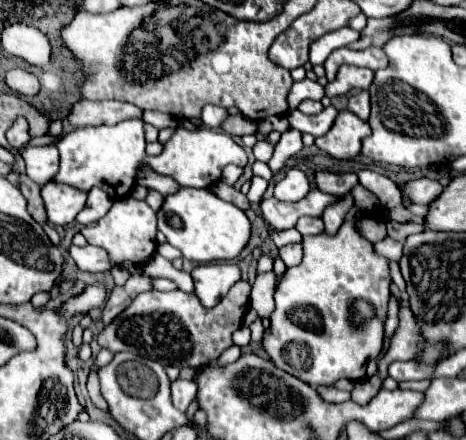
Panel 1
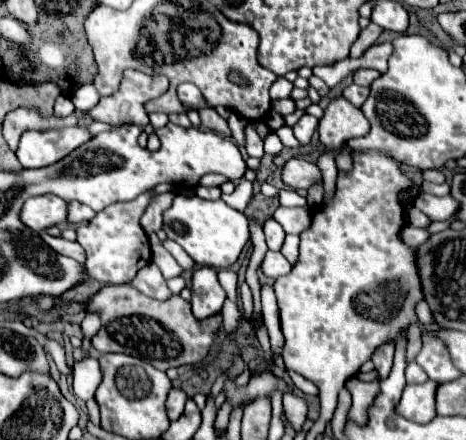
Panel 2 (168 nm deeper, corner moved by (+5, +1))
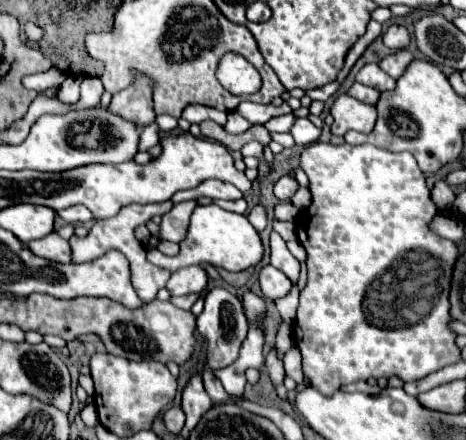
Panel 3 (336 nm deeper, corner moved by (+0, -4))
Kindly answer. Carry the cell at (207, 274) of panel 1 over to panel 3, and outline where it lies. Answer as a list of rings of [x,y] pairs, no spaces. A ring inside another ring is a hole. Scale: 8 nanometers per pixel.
[[[216,286],[212,290],[208,290],[206,298],[204,298],[204,310],[202,314],[196,318],[196,324],[198,324],[198,332],[206,336],[208,340],[208,368],[206,372],[202,374],[202,380],[204,380],[204,388],[208,392],[208,396],[214,400],[214,402],[222,402],[226,398],[230,398],[226,394],[226,390],[222,388],[222,382],[216,378],[216,370],[222,370],[226,366],[230,366],[236,358],[238,358],[238,350],[240,350],[240,344],[242,340],[246,338],[246,332],[248,332],[248,324],[246,324],[246,316],[244,316],[244,310],[242,310],[242,304],[238,302],[238,298]]]

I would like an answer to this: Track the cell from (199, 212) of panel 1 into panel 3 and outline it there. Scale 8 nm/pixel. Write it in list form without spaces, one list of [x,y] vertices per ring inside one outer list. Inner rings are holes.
[[[200,204],[192,212],[186,238],[180,242],[180,254],[174,258],[152,258],[152,264],[168,272],[176,272],[180,268],[200,266],[206,262],[230,272],[240,272],[248,266],[256,266],[260,258],[262,258],[260,236],[244,214],[224,210],[216,204],[208,204],[208,206]]]

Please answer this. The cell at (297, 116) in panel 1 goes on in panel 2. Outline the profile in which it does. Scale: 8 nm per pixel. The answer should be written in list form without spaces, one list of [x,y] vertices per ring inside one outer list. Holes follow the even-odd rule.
[[[303,115],[295,125],[293,125],[293,135],[297,137],[297,141],[301,143],[301,145],[307,145],[309,141],[311,141],[311,137],[313,137],[313,133],[315,133],[315,129],[317,129],[317,119],[313,117],[313,115]]]

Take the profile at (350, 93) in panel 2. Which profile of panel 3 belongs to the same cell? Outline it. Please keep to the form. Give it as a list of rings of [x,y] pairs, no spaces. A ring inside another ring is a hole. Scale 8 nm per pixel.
[[[358,82],[352,84],[352,88],[348,90],[348,94],[350,94],[352,98],[364,102],[364,104],[376,104],[376,102],[378,102],[378,96],[380,96],[378,90],[374,90],[374,88],[370,88],[370,86],[364,86],[364,84],[358,84]]]

